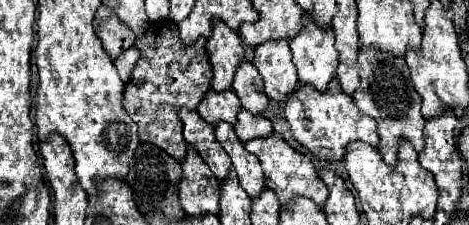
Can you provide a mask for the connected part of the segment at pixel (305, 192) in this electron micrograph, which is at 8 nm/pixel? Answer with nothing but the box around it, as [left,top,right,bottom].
[245,132,329,208]

